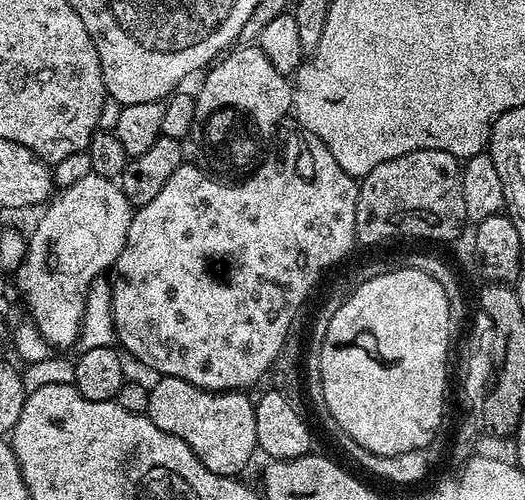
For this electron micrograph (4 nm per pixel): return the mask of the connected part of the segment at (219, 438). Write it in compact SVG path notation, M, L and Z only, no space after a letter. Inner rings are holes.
M164 376L156 379L157 383L149 386L149 409L147 416L155 424L155 428L163 428L163 432L171 432L171 436L179 436L183 444L195 452L198 460L211 472L222 474L228 478L240 475L240 470L253 458L253 450L258 449L257 433L255 432L255 402L245 392L214 392L204 390L187 380L178 378L166 378Z

